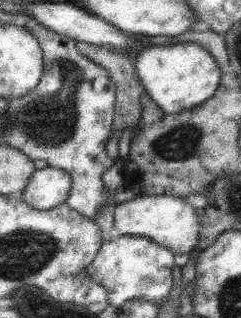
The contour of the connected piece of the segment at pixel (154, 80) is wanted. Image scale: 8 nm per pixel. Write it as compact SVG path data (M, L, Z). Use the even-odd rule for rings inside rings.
M196 43L162 47L142 45L140 49L146 49L146 51L142 51L136 57L136 61L134 61L138 78L144 87L144 93L154 100L163 112L174 114L192 110L210 99L220 85L223 72L220 71L218 63L214 60L210 52Z

